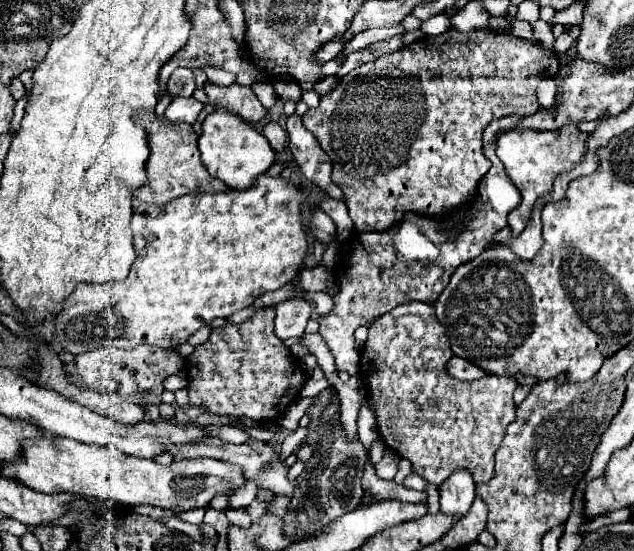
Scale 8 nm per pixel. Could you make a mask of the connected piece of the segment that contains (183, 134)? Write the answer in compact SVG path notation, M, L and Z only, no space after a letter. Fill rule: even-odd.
M137 113L135 123L143 125L151 137L151 157L147 161L147 185L135 189L133 197L143 203L153 205L165 205L171 203L177 197L193 195L193 193L205 193L205 191L227 191L229 187L207 173L205 165L199 159L197 149L197 133L191 125L183 123L171 123L165 117L159 117L155 113Z

